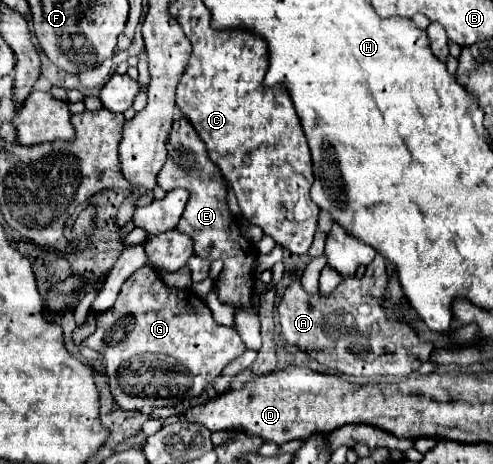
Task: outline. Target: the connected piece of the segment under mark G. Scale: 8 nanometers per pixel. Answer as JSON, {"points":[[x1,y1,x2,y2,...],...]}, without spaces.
{"points":[[142,266,122,284,114,306,100,314,100,318,96,318,96,332,84,340,84,346,90,346,96,352,104,354,104,358,108,360,106,376,112,384,116,384,116,390,122,390,126,384,134,382,164,382,164,378,160,378,164,376,164,370,150,370,140,376,132,372,132,362,136,362,136,358,144,358,144,354,156,354,156,358,164,358,164,362,168,362,168,370,186,374,192,394,200,394,206,382,218,376,224,366,234,362,246,350,238,332,234,328,218,324,200,296,196,296,192,290,164,286,158,274,154,274,152,266]]}

